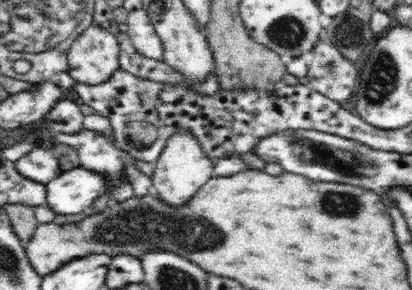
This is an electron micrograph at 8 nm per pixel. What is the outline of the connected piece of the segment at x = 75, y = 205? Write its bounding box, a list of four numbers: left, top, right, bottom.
[46,166,111,215]

